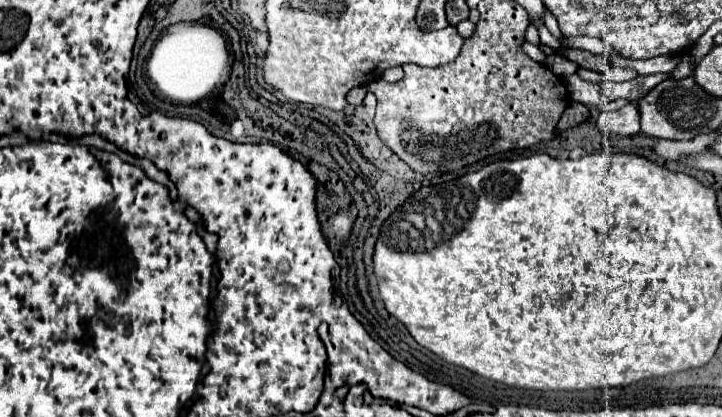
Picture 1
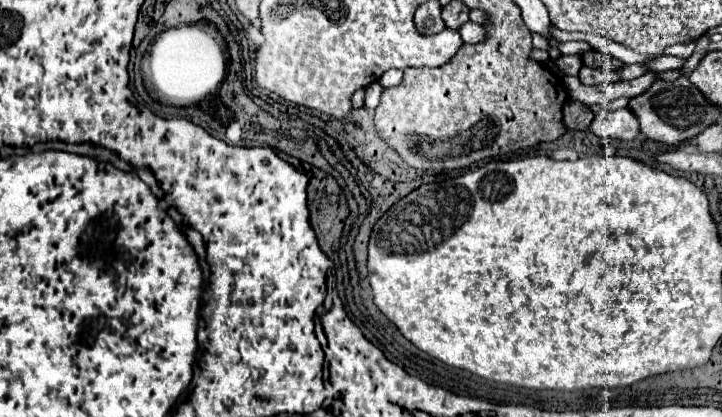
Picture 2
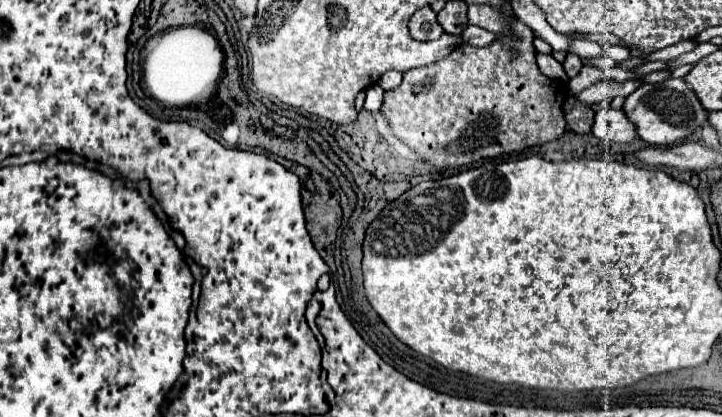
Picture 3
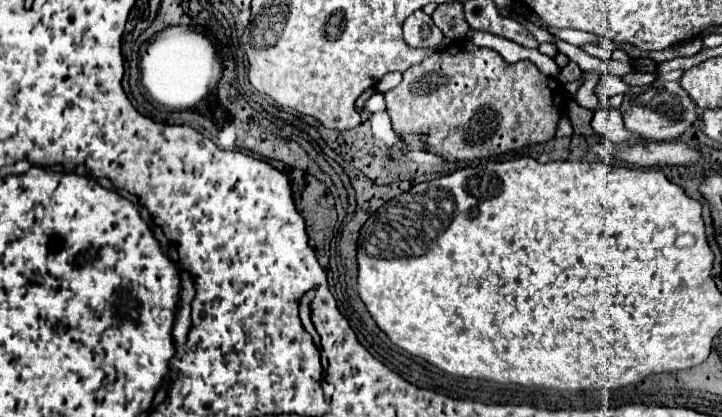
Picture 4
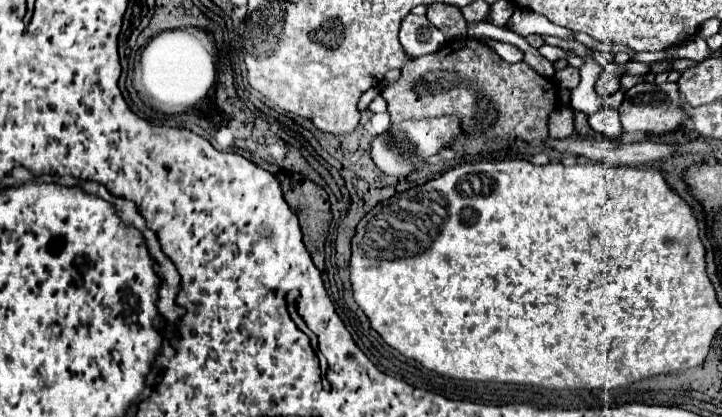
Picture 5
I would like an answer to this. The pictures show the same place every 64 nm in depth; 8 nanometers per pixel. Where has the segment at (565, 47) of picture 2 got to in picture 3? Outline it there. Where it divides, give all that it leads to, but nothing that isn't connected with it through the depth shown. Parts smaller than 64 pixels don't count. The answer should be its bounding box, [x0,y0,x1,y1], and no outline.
[570,40,606,56]

